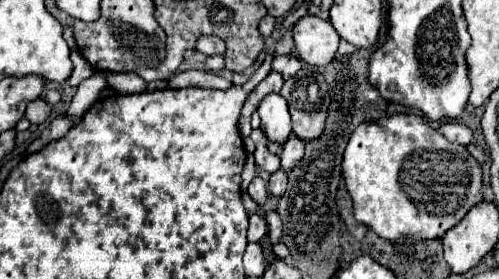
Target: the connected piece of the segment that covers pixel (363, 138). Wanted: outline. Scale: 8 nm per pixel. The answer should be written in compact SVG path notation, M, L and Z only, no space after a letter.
M389 114L383 118L383 124L359 124L347 142L341 170L345 188L353 200L355 218L385 240L397 240L401 236L413 236L419 240L441 238L471 206L483 200L481 164L469 156L465 146L447 142L443 134L417 114Z

